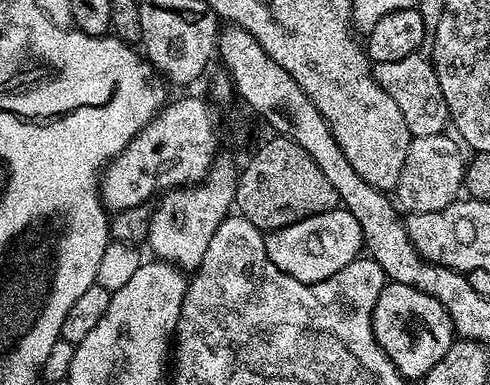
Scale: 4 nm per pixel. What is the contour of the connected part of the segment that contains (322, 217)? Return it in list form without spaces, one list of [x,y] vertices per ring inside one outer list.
[[[337,206],[328,212],[302,218],[302,222],[294,222],[267,233],[264,241],[266,254],[270,254],[270,262],[274,262],[278,270],[290,274],[290,278],[298,278],[298,282],[313,284],[330,278],[330,274],[338,274],[342,266],[350,266],[350,262],[357,260],[362,252],[364,235],[354,214]]]

